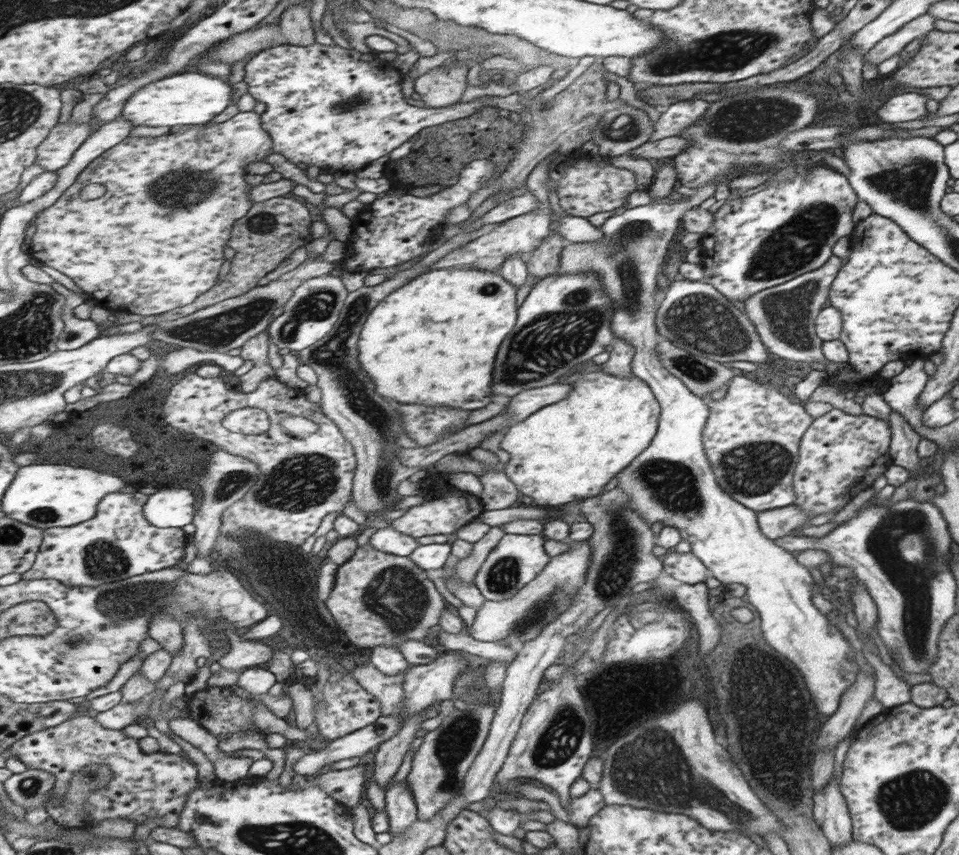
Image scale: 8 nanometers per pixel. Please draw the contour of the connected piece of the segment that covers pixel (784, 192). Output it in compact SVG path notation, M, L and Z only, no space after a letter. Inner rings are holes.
M814 166L813 168L801 168L791 181L771 183L768 187L761 186L747 197L739 197L737 199L730 197L712 214L711 227L709 227L707 233L700 238L699 247L703 257L699 263L702 265L704 272L701 280L704 283L710 284L719 294L727 298L727 300L739 300L739 302L744 302L744 300L747 300L747 298L753 296L753 294L760 292L760 290L772 288L772 286L787 282L796 276L801 276L803 273L819 269L820 266L823 265L823 262L827 262L828 258L832 256L832 246L836 244L837 240L851 234L851 228L854 228L853 224L851 224L851 210L853 210L853 206L855 206L855 194L853 194L853 190L849 188L847 180L845 180L841 174L837 174L837 172L829 170L829 168L814 168Z

